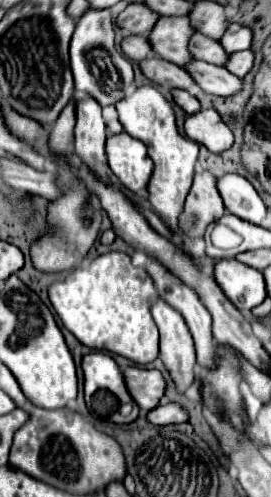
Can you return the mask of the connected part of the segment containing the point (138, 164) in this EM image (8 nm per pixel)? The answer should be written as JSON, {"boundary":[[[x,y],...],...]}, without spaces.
{"boundary":[[[127,133],[107,137],[107,159],[115,177],[133,193],[147,189],[153,161],[147,157],[147,147]]]}

